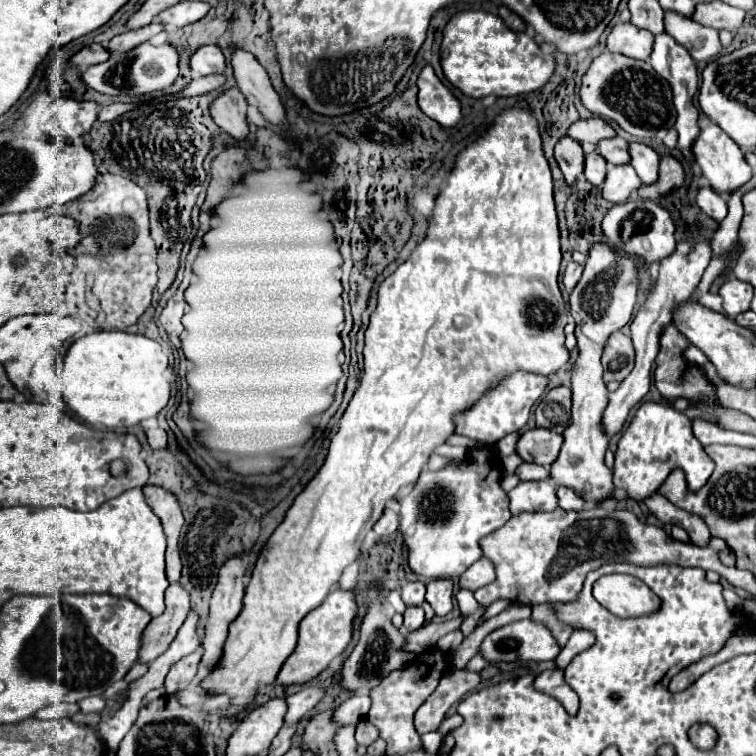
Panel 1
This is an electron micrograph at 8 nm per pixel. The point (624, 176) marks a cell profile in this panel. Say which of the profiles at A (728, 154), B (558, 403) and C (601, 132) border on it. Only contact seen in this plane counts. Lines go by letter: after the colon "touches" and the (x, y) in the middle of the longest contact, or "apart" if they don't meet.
A: apart
B: apart
C: apart

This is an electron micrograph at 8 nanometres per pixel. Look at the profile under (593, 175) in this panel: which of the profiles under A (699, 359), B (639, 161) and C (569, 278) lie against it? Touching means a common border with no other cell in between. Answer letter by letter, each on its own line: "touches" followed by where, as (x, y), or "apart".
A: apart
B: apart
C: apart

